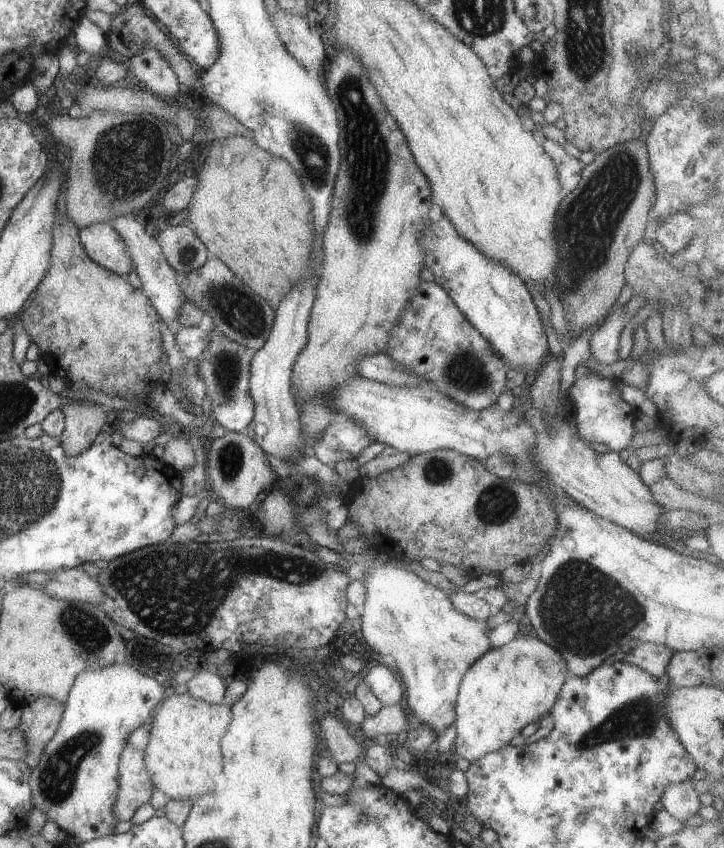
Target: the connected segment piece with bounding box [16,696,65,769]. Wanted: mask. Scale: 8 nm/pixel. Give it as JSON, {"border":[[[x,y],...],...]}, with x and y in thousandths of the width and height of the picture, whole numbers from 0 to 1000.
{"border":[[[57,821],[37,830],[32,835],[32,846],[29,853],[22,860],[32,861],[40,875],[40,888],[33,899],[46,907],[55,897],[57,890],[61,888],[61,881],[65,875],[72,873],[76,863],[83,856],[86,841],[90,836],[90,829],[83,828],[72,822]]]}

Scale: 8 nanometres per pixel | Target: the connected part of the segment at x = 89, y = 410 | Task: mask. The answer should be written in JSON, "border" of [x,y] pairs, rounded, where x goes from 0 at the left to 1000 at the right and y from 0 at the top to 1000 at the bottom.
{"border":[[[91,475],[81,481],[90,491],[90,506],[81,519],[95,539],[116,533],[140,509],[153,509],[155,505],[146,496],[151,485],[142,478],[109,479]]]}

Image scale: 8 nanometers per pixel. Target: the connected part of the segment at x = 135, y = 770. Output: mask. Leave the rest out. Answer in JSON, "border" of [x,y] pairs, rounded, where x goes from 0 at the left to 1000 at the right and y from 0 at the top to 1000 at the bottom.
{"border":[[[199,857],[180,864],[164,894],[164,930],[155,952],[160,967],[181,967],[185,959],[207,947],[214,927],[200,900],[200,884],[206,879],[206,862]]]}

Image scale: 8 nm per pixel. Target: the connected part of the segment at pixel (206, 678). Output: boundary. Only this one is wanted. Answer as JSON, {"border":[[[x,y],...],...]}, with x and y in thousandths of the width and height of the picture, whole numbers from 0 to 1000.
{"border":[[[269,783],[268,798],[258,804],[260,818],[271,825],[285,827],[294,831],[307,831],[312,809],[302,796],[282,790]]]}

